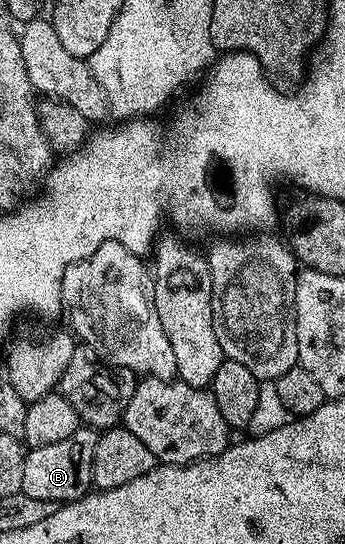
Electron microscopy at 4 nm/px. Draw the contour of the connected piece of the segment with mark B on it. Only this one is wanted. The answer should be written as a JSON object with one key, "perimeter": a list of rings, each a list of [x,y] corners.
{"perimeter":[[[79,426],[78,432],[68,441],[57,442],[56,445],[30,447],[26,451],[24,461],[24,477],[21,494],[36,497],[36,501],[48,501],[65,505],[91,494],[94,487],[94,454],[98,444],[99,432],[85,426]]]}

